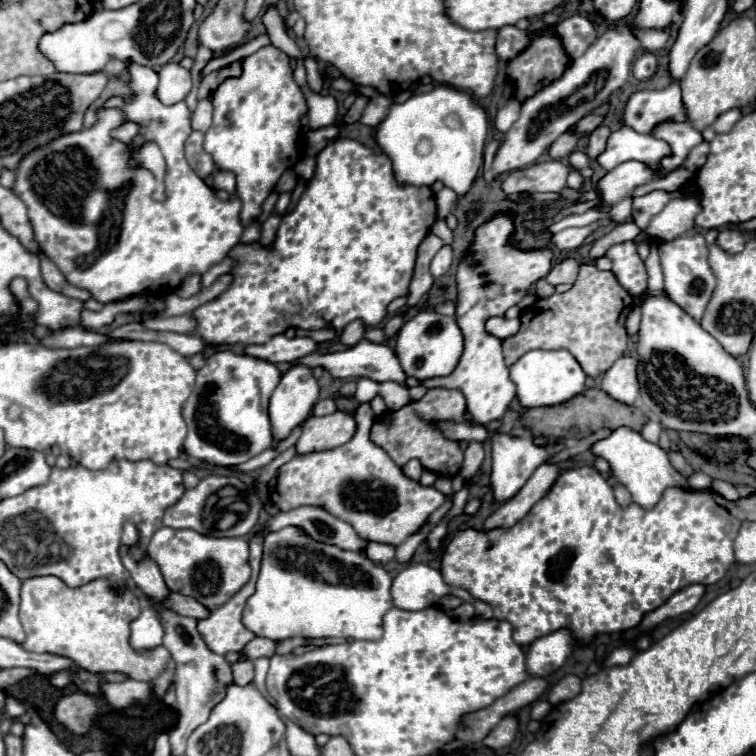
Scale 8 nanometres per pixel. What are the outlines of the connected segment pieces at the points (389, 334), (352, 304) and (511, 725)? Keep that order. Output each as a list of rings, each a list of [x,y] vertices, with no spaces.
[[[396,313],[394,317],[390,317],[390,319],[386,321],[386,325],[384,325],[384,335],[386,335],[386,339],[392,339],[392,337],[398,333],[398,329],[402,327],[402,323],[404,323],[404,317],[402,317],[400,313]]]
[[[336,139],[332,143],[328,143],[318,155],[316,155],[316,171],[314,177],[306,183],[306,189],[302,193],[302,197],[298,199],[296,207],[282,215],[282,223],[276,231],[276,241],[272,243],[272,247],[264,247],[260,245],[260,241],[254,243],[238,243],[232,247],[232,251],[228,253],[230,259],[234,259],[234,267],[230,271],[232,275],[232,283],[230,287],[218,295],[216,299],[196,307],[192,311],[192,317],[196,319],[196,335],[200,333],[202,339],[206,339],[208,343],[222,343],[222,345],[260,345],[260,343],[268,343],[268,339],[272,339],[272,335],[280,335],[286,333],[286,329],[302,329],[302,331],[316,331],[316,329],[334,329],[336,335],[342,333],[342,329],[354,321],[360,319],[366,327],[376,327],[384,317],[386,317],[386,307],[390,301],[394,301],[396,297],[406,297],[408,295],[408,285],[412,281],[412,273],[414,273],[414,263],[416,263],[416,251],[420,241],[430,233],[432,225],[436,221],[436,199],[434,199],[434,191],[430,187],[402,187],[392,173],[392,163],[384,153],[376,153],[368,147],[364,147],[362,143],[354,141],[354,139]]]
[[[512,713],[512,715],[506,715],[494,729],[492,733],[482,741],[486,747],[490,749],[504,749],[508,747],[512,741],[514,741],[514,735],[518,731],[518,717]]]

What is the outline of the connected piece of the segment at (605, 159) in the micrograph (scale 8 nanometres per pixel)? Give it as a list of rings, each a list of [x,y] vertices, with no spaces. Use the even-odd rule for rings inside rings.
[[[622,127],[610,135],[606,151],[596,161],[606,171],[612,171],[624,161],[640,161],[654,171],[662,171],[660,161],[668,155],[672,155],[672,151],[662,139],[636,133],[632,131],[632,127]]]

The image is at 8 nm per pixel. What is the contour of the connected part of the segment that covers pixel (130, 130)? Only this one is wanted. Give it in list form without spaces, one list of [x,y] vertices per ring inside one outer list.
[[[124,123],[122,127],[114,129],[112,135],[114,135],[116,139],[120,137],[124,143],[130,143],[130,139],[136,135],[136,131],[138,131],[138,125],[136,125],[136,123]]]

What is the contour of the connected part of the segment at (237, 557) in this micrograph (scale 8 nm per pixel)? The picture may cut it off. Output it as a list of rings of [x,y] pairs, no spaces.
[[[160,527],[148,543],[148,555],[158,563],[166,585],[174,593],[196,597],[208,609],[222,607],[232,595],[236,595],[250,579],[246,539],[220,539],[200,535],[192,529]]]

